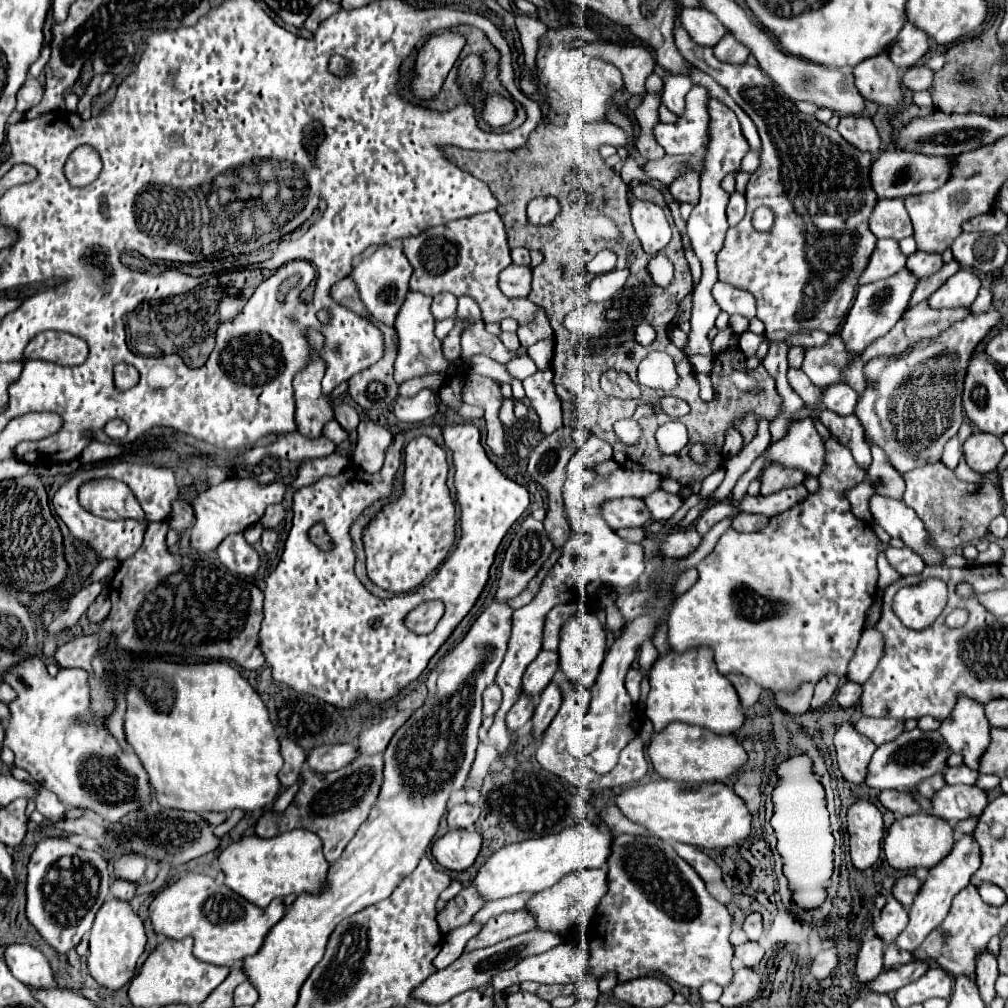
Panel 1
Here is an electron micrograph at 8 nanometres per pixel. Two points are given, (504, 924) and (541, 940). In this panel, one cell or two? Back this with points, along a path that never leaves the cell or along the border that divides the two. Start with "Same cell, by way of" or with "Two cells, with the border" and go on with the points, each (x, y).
Two cells, with the border (464, 952), (470, 953), (477, 949), (491, 947), (491, 945), (505, 941), (505, 939), (512, 939), (517, 935), (522, 935), (536, 928)

